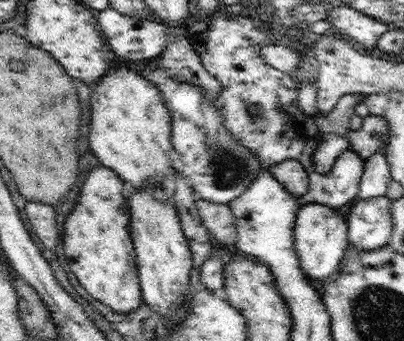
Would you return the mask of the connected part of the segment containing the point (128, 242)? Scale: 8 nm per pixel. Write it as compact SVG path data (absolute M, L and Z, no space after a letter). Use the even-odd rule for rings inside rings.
M96 166L80 192L76 208L64 222L64 251L68 268L86 292L117 314L130 315L143 302L137 257L130 234L128 200L122 196L123 181L110 168Z

